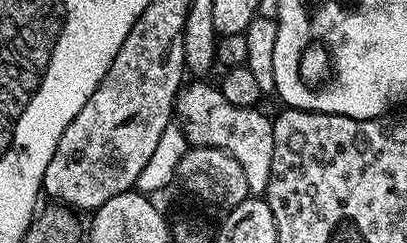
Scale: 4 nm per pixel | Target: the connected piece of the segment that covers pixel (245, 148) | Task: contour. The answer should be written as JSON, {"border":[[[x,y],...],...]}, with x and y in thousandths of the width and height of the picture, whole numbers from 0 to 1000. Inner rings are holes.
{"border":[[[474,329],[467,354],[445,370],[435,403],[432,514],[442,519],[455,568],[474,601],[516,601],[531,617],[555,617],[587,675],[607,724],[614,802],[649,802],[663,741],[663,683],[671,654],[668,481],[639,469],[639,449],[617,436],[580,436],[558,412],[550,366],[511,354],[511,333]]]}

